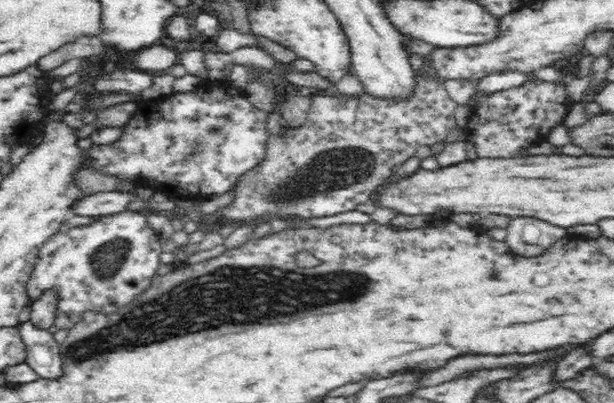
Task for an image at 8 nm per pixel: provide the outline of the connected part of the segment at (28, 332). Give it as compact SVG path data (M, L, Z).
M31 319L19 328L23 343L27 346L25 362L43 379L63 377L62 346L55 341L53 333L35 326Z

